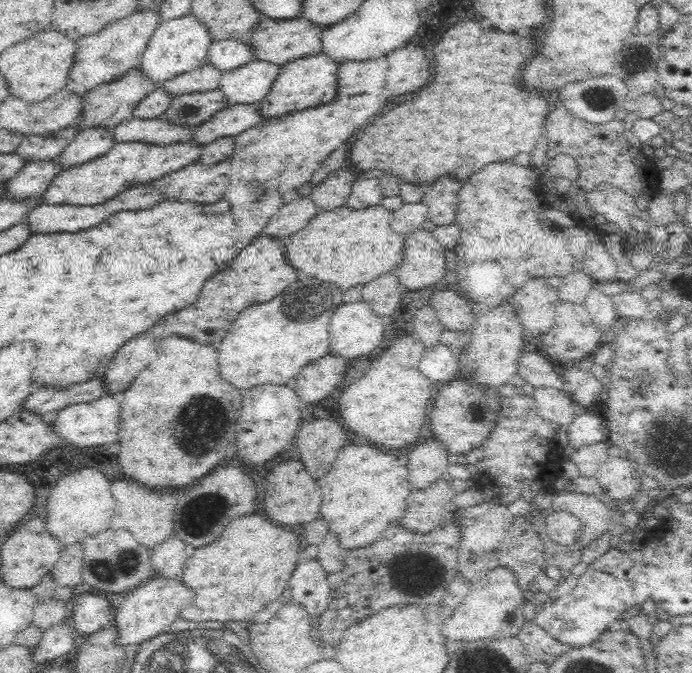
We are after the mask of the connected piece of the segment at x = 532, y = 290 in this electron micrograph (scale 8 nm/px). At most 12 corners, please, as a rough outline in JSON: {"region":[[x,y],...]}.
{"region":[[548,277],[528,279],[514,293],[527,335],[553,326],[561,302]]}

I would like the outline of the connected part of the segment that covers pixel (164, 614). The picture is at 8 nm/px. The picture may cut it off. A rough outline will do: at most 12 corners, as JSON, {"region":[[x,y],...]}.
{"region":[[156,575],[113,611],[116,644],[150,641],[191,606],[181,576]]}

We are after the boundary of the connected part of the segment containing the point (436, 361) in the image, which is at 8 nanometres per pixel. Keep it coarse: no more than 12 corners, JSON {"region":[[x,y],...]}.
{"region":[[440,343],[424,352],[420,370],[430,382],[454,376],[458,364]]}

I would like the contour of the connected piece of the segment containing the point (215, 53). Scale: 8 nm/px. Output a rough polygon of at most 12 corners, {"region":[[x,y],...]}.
{"region":[[219,39],[206,60],[228,72],[254,60],[248,39]]}

